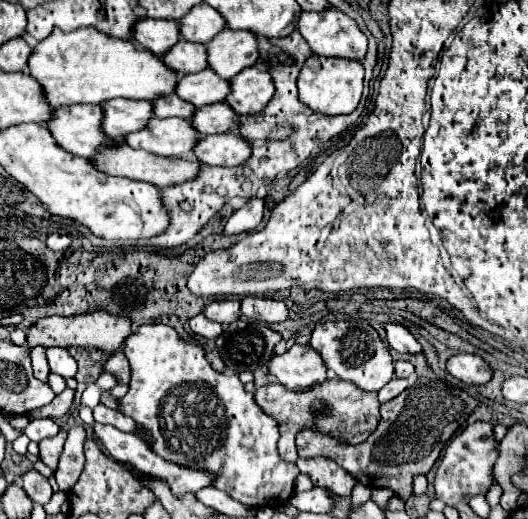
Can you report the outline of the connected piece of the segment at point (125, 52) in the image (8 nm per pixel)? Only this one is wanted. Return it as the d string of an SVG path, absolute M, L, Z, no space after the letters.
M92 26L76 28L72 32L62 32L60 28L56 28L48 38L44 38L32 48L32 54L28 58L28 68L30 68L30 76L42 86L42 94L52 108L64 104L102 104L118 96L152 102L156 100L156 96L172 94L178 80L178 74L168 70L166 64L152 52L140 50L138 46L132 44L132 40L112 38Z

